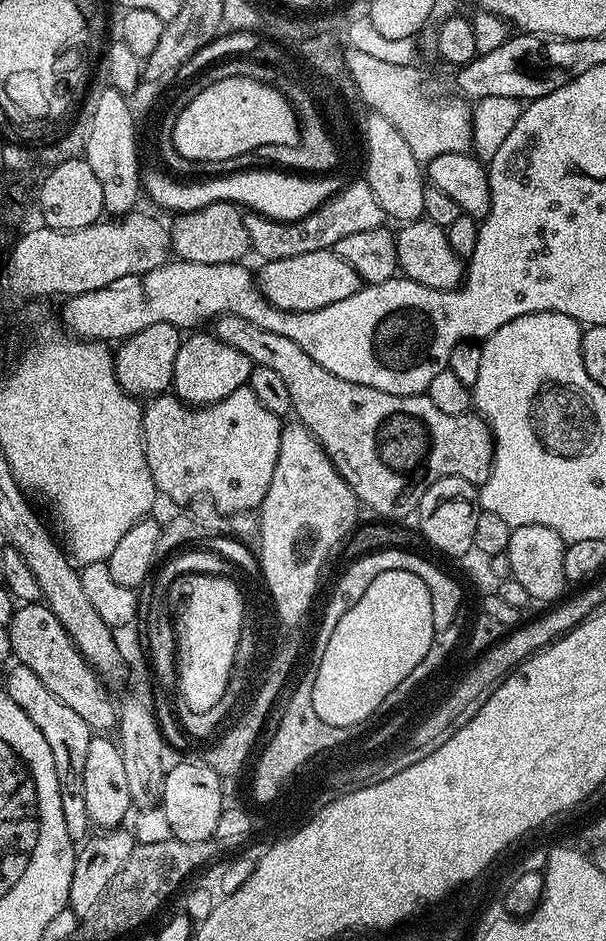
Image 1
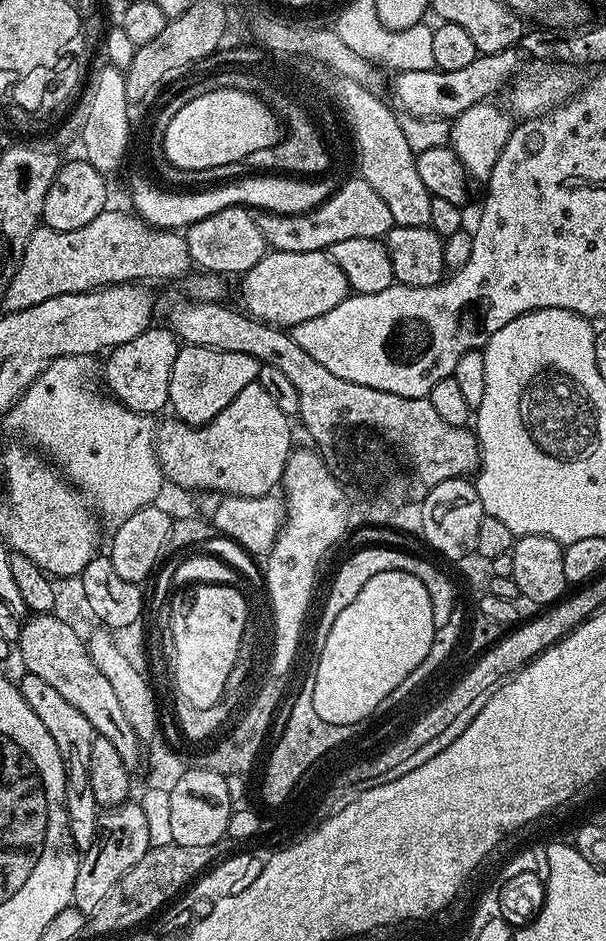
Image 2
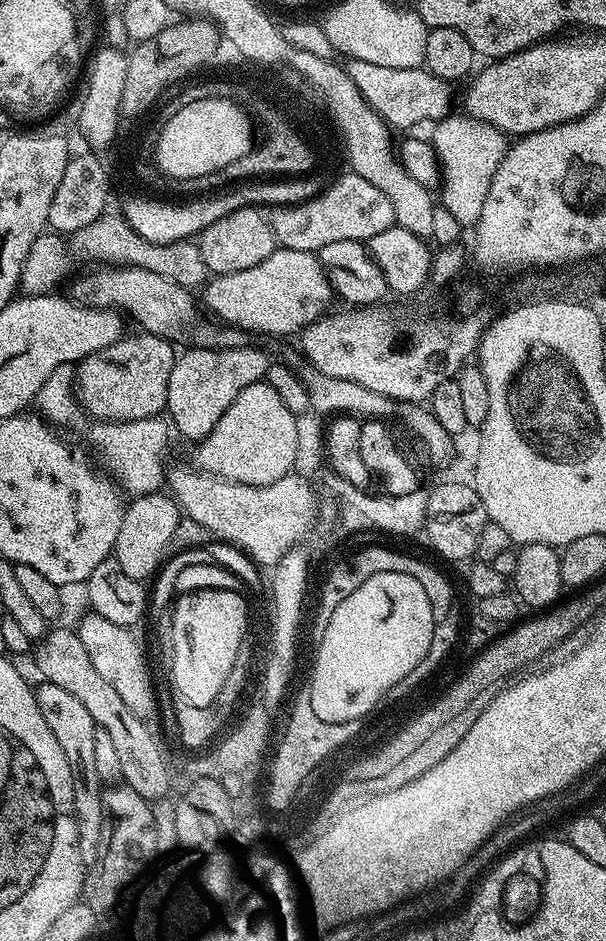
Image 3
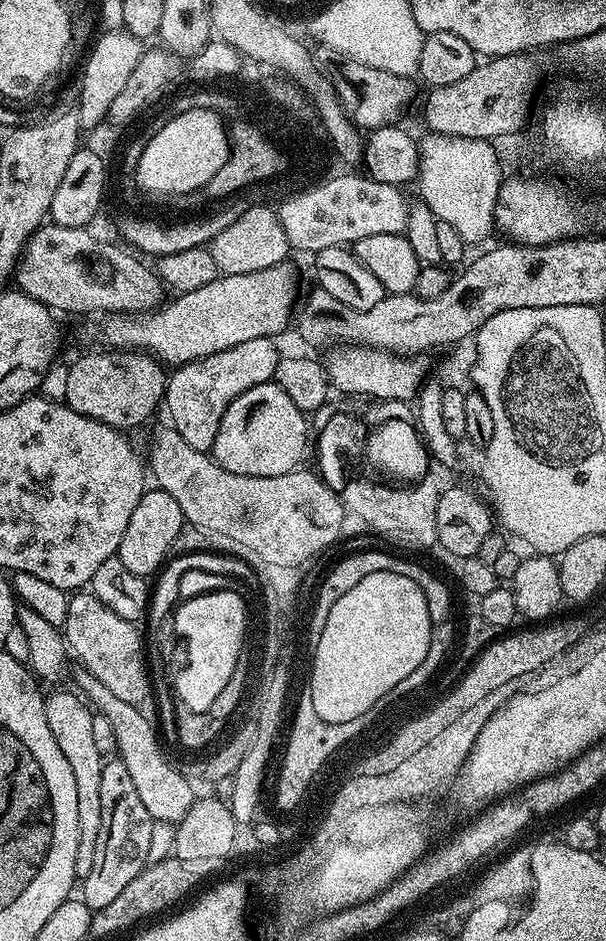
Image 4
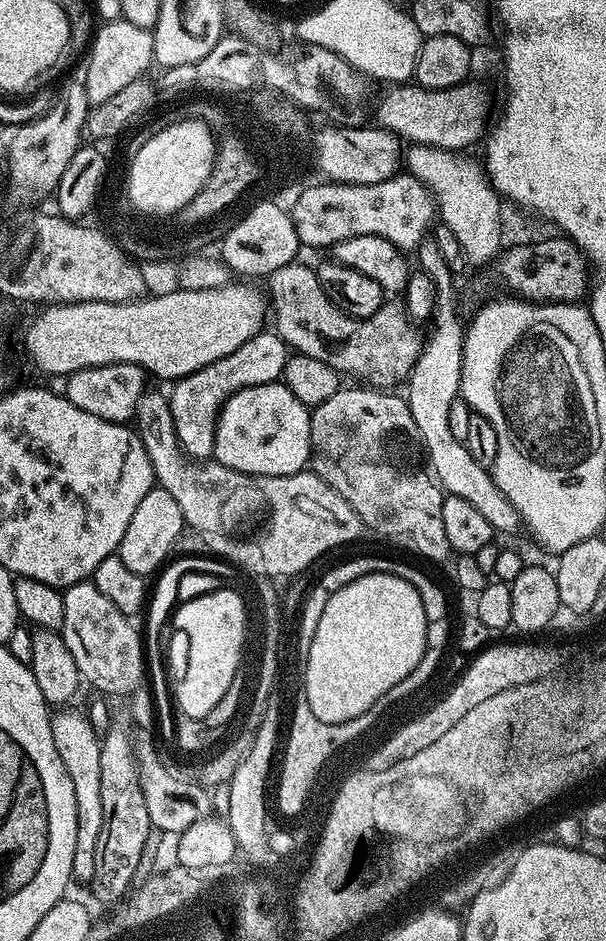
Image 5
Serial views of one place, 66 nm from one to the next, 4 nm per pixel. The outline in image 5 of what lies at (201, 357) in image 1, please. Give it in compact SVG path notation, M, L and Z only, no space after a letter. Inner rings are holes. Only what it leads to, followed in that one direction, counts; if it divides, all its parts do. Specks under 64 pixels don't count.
M265 330L250 338L250 342L242 342L234 354L226 354L226 358L218 358L218 362L210 362L210 366L202 366L202 370L194 370L194 374L175 381L171 385L168 405L185 456L196 462L207 461L215 450L216 425L220 422L224 403L250 386L277 383L284 375L289 355L290 349L284 339L275 331Z

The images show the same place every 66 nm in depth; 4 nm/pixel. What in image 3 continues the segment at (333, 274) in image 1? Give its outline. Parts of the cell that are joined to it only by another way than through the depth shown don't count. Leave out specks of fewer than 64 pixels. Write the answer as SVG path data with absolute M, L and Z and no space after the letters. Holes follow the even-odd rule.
M277 247L270 258L258 262L258 266L250 266L250 270L238 270L225 276L213 275L203 285L202 291L203 307L208 307L219 323L230 328L241 328L249 334L261 332L264 336L295 337L303 333L309 324L325 315L328 303L334 300L319 255L282 247Z

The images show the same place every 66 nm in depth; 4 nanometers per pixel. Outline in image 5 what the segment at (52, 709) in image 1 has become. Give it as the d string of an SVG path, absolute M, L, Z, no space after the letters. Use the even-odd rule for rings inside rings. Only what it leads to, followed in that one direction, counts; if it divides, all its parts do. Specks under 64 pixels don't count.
M68 706L63 710L51 713L52 745L58 749L60 766L66 770L68 784L74 786L74 806L76 807L76 845L74 862L70 866L73 877L84 882L91 881L94 874L94 850L98 846L98 834L102 834L102 750L100 749L101 733L90 726L83 711L75 712L75 707Z

